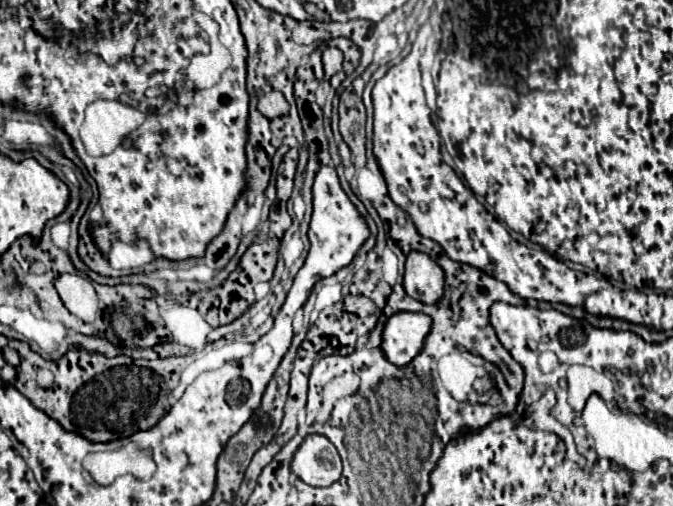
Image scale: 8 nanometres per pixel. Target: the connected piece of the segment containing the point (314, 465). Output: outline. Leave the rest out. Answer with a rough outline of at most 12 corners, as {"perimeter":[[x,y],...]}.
{"perimeter":[[311,434],[291,472],[309,486],[341,478],[341,458],[325,436]]}

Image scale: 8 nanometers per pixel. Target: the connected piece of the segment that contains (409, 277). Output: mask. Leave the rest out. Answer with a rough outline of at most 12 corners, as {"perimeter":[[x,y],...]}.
{"perimeter":[[411,252],[403,286],[411,298],[435,304],[445,272],[431,256]]}

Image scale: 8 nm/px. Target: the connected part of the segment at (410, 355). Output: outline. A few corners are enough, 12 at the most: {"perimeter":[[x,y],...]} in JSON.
{"perimeter":[[421,312],[391,316],[383,352],[397,366],[425,346],[433,320]]}

